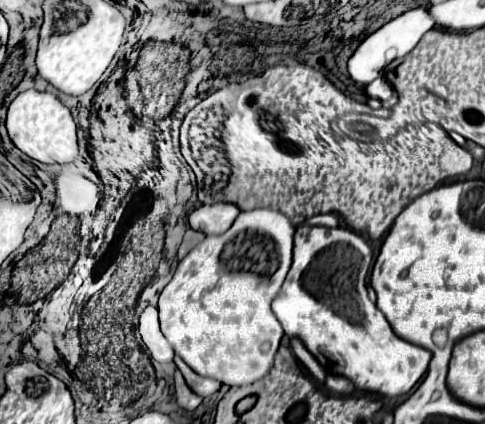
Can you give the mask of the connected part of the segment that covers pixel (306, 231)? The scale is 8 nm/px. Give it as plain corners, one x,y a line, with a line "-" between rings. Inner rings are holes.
299,225
295,231
293,265
287,273
281,291
273,299
273,313
283,325
285,335
299,337
327,373
331,371
351,379
357,389
379,393
383,397
399,397
407,395
417,385
417,381
427,373
431,351
397,337
385,315
369,299
367,277
371,261
373,253
369,245
355,231
345,227
329,229
329,227

